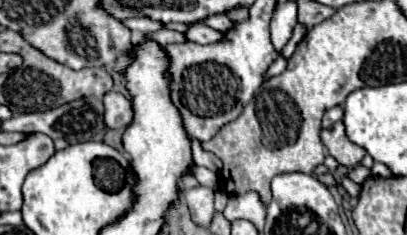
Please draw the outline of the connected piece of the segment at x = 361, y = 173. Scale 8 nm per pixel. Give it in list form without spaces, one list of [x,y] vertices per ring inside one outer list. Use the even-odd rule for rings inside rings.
[[[354,166],[354,168],[350,168],[350,172],[346,174],[346,178],[350,178],[350,180],[354,180],[356,184],[362,184],[366,178],[370,176],[370,170],[368,168],[364,168],[364,166]]]

